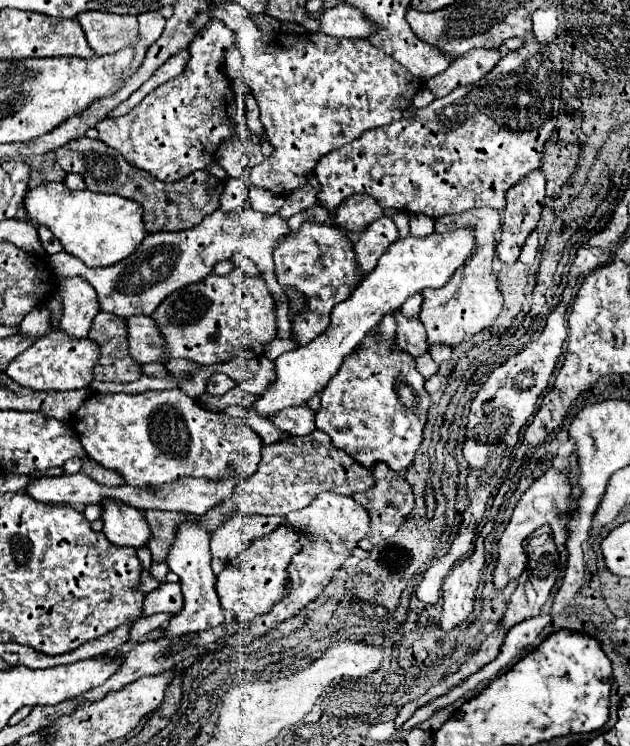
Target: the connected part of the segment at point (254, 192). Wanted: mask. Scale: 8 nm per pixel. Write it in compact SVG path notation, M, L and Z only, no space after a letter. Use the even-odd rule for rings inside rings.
M250 186L250 206L254 210L260 210L264 214L276 214L283 206L285 197L279 194L272 194L268 190Z

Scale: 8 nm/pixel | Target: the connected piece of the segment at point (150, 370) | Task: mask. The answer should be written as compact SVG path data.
M152 362L152 364L144 364L142 366L142 372L146 376L156 376L156 378L166 378L168 372L166 372L166 366L160 364L160 362Z

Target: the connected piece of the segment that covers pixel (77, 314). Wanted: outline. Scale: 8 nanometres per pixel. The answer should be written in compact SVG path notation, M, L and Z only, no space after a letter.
M64 278L58 286L60 296L64 300L64 314L60 320L60 328L70 336L86 336L92 324L92 318L100 310L96 290L82 278Z

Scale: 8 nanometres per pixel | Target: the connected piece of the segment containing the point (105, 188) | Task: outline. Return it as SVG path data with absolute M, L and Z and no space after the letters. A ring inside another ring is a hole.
M86 136L68 142L64 148L58 148L54 154L58 158L58 164L66 172L76 172L84 178L88 190L116 194L138 202L144 210L144 224L148 234L176 232L200 224L204 216L212 214L218 208L218 196L224 190L224 182L210 176L206 170L196 170L176 182L162 182L154 178L150 172L128 164L126 158L114 148L108 148L100 140L90 140Z

